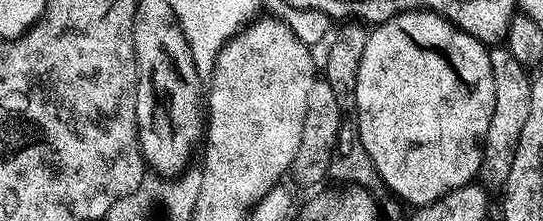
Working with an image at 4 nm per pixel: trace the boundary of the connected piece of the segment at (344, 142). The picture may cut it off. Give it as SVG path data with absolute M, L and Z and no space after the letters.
M357 20L346 21L342 26L345 27L339 32L337 30L332 35L328 45L324 47L324 50L326 50L323 80L327 84L331 84L331 92L335 96L335 101L339 103L342 115L349 116L342 121L339 128L339 136L337 137L337 143L331 156L331 164L329 165L329 178L332 181L337 181L334 182L337 184L352 184L361 186L370 192L377 192L377 189L379 191L382 189L383 183L381 177L377 175L377 169L371 160L371 156L367 156L367 148L363 148L361 137L359 136L359 124L356 117L353 117L357 112L355 84L357 83L357 73L359 72L359 60L363 60L363 48L367 48L369 30Z

